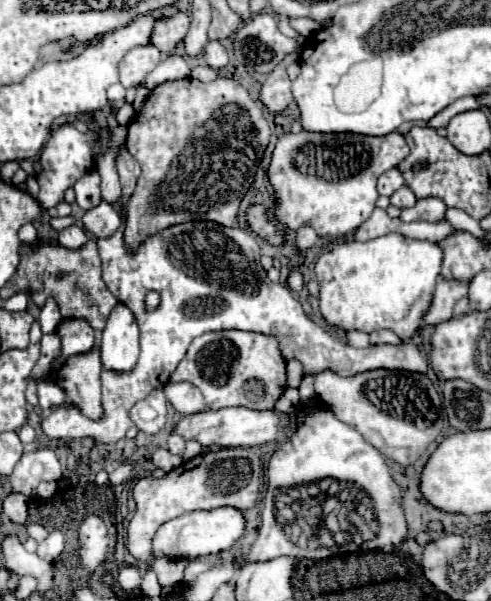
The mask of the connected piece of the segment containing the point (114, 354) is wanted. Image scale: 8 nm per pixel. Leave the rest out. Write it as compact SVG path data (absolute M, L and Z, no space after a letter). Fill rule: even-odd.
M117 303L101 335L101 361L105 369L131 371L139 359L139 327L127 305Z

